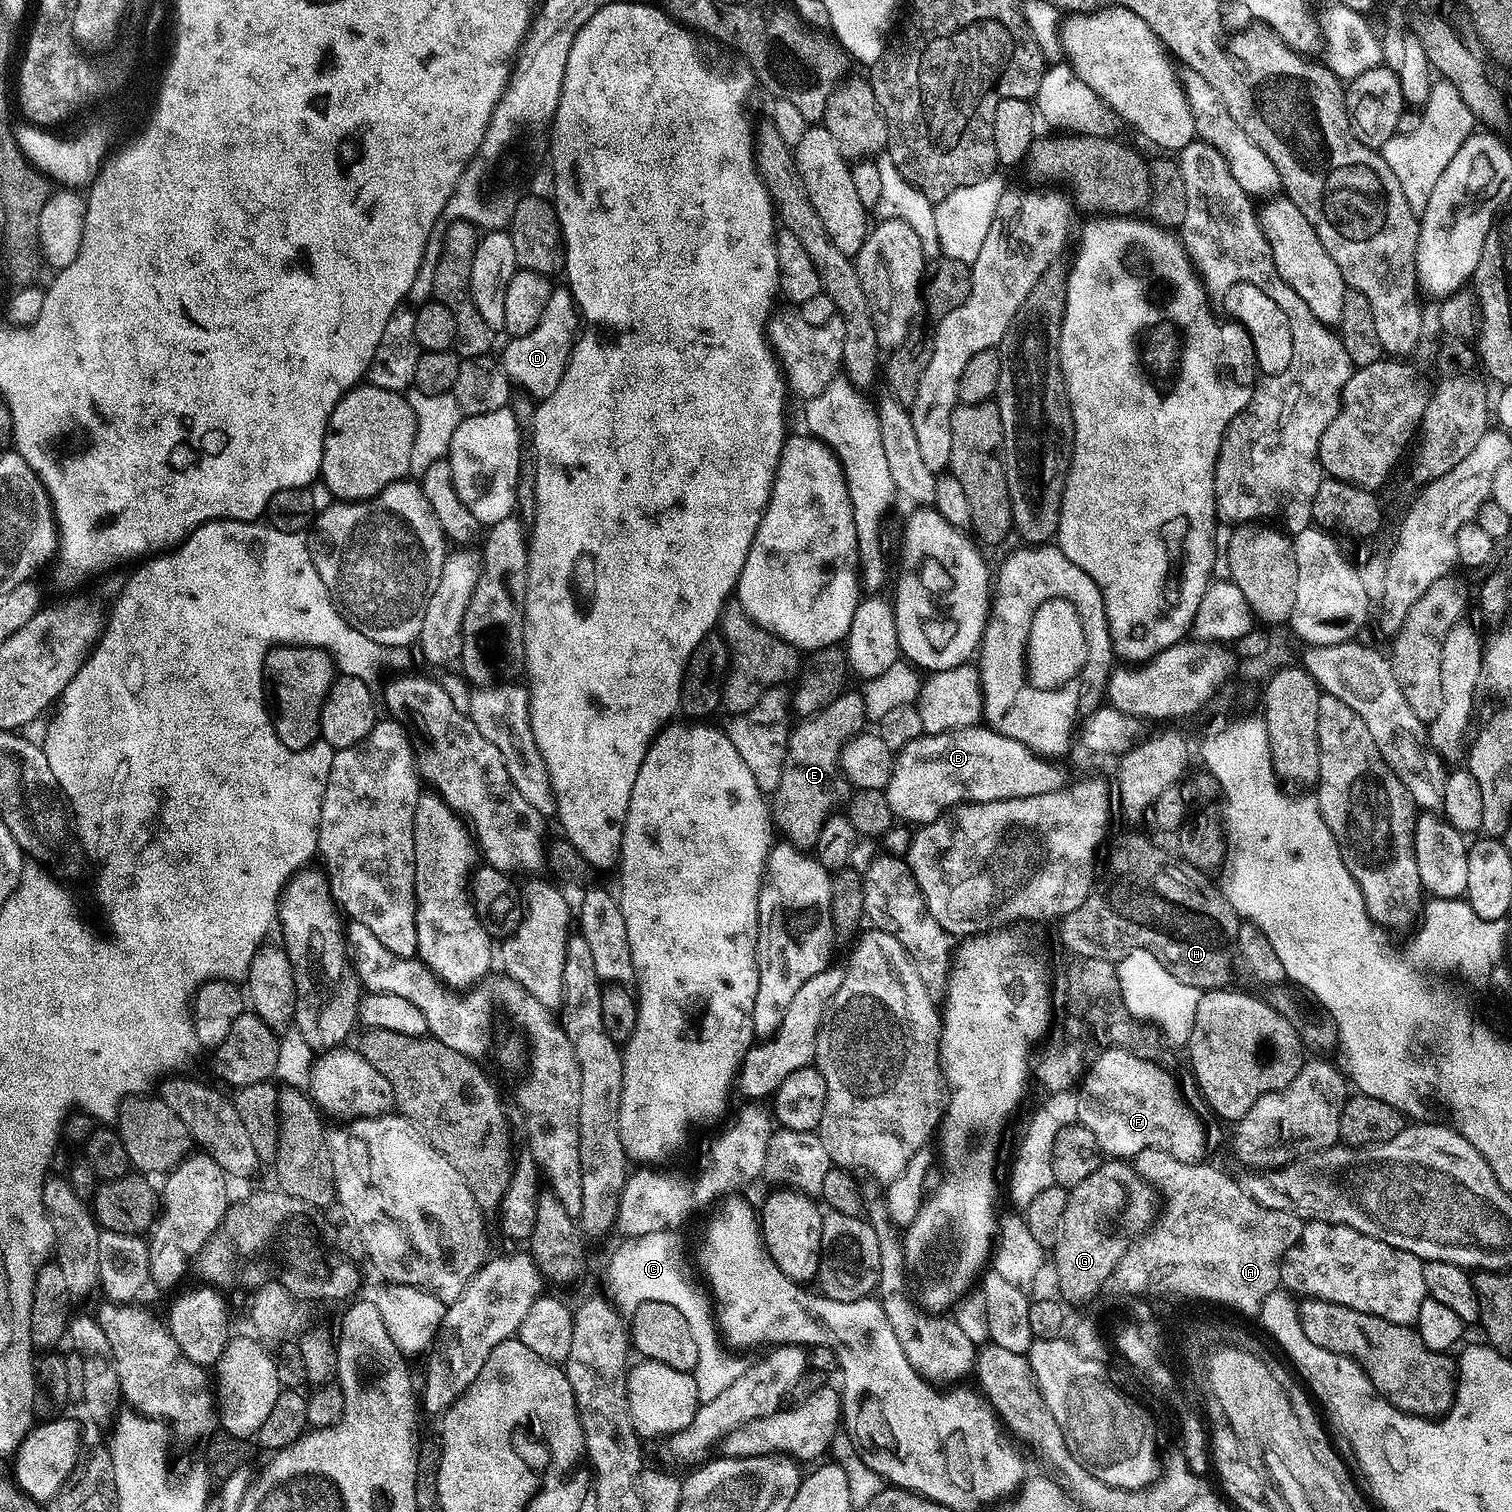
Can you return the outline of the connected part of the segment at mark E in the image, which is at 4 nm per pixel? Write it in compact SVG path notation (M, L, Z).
M845 690L819 711L813 711L800 725L793 727L788 736L787 762L780 788L770 800L770 815L777 829L789 832L791 839L800 846L815 845L828 817L837 811L836 804L843 805L850 796L850 783L840 765L840 756L849 743L865 731L864 722L869 719L864 697L859 691Z

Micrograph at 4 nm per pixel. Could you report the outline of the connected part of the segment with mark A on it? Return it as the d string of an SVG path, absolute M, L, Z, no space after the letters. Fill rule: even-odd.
M1143 1148L1143 1150L1135 1156L1134 1167L1136 1172L1154 1188L1158 1189L1159 1193L1163 1196L1162 1220L1164 1216L1164 1222L1160 1226L1160 1232L1153 1231L1151 1234L1148 1234L1145 1238L1145 1242L1135 1249L1134 1254L1128 1255L1128 1260L1123 1259L1120 1261L1120 1265L1118 1265L1115 1270L1119 1287L1125 1287L1131 1290L1143 1289L1146 1286L1151 1286L1152 1288L1177 1288L1182 1292L1195 1293L1196 1296L1215 1297L1216 1300L1227 1300L1229 1304L1240 1305L1244 1311L1253 1312L1256 1308L1262 1310L1262 1304L1266 1302L1268 1295L1270 1295L1271 1292L1277 1291L1278 1285L1280 1284L1280 1264L1283 1262L1285 1254L1296 1244L1299 1244L1304 1234L1305 1221L1298 1219L1292 1212L1279 1212L1278 1210L1270 1210L1269 1208L1262 1207L1259 1202L1248 1195L1247 1191L1245 1191L1241 1185L1239 1188L1222 1169L1215 1168L1214 1165L1208 1163L1209 1162L1191 1164L1190 1162L1182 1162L1178 1158L1174 1158L1174 1154L1166 1154L1166 1150L1158 1150L1157 1148Z

